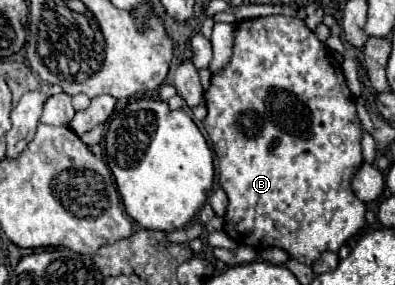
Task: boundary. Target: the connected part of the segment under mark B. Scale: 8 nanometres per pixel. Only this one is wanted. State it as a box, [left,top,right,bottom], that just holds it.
[202,16,366,266]

